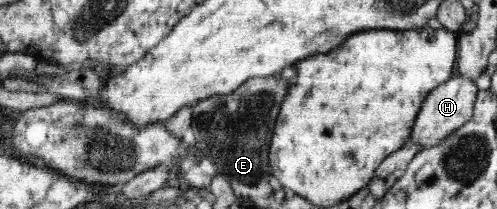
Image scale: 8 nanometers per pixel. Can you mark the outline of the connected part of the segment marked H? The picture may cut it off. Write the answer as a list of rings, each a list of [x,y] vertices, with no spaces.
[[[455,73],[450,79],[435,87],[424,99],[421,110],[418,111],[409,141],[419,143],[422,148],[437,145],[442,139],[446,139],[450,133],[454,133],[473,116],[473,107],[479,89],[475,80],[466,79]]]

